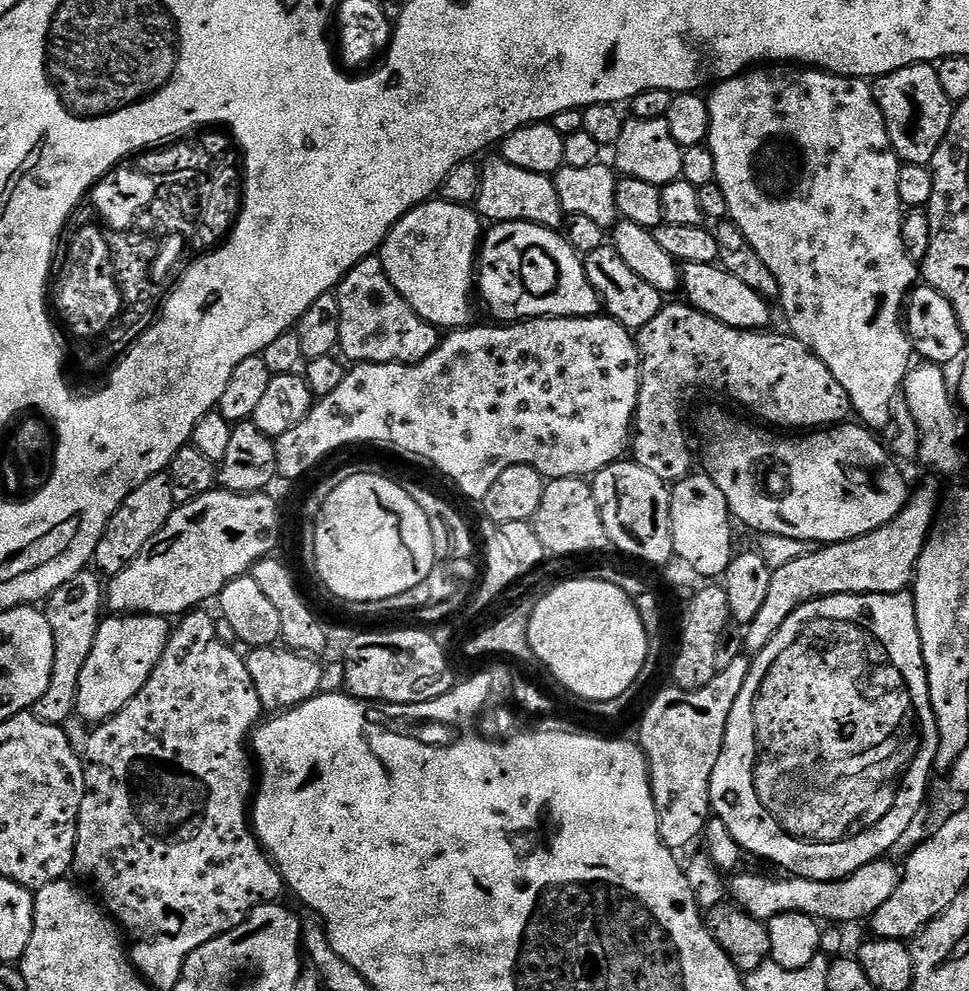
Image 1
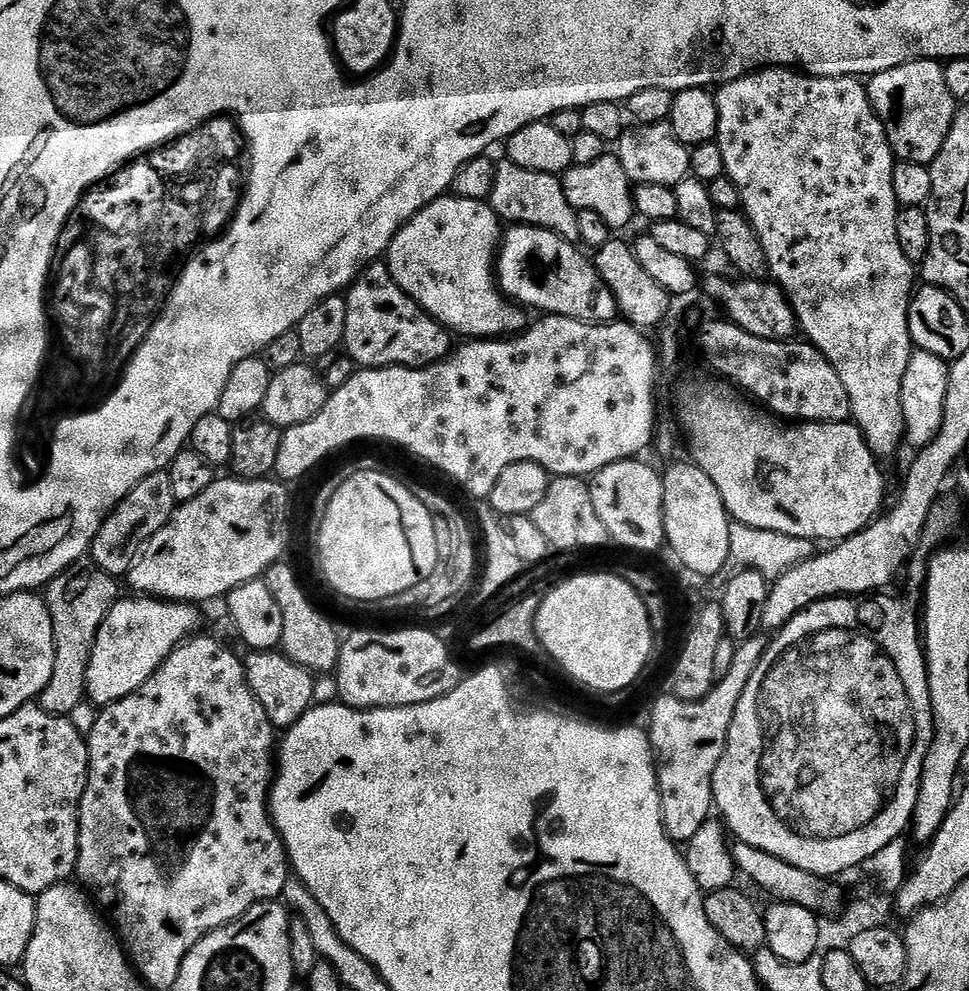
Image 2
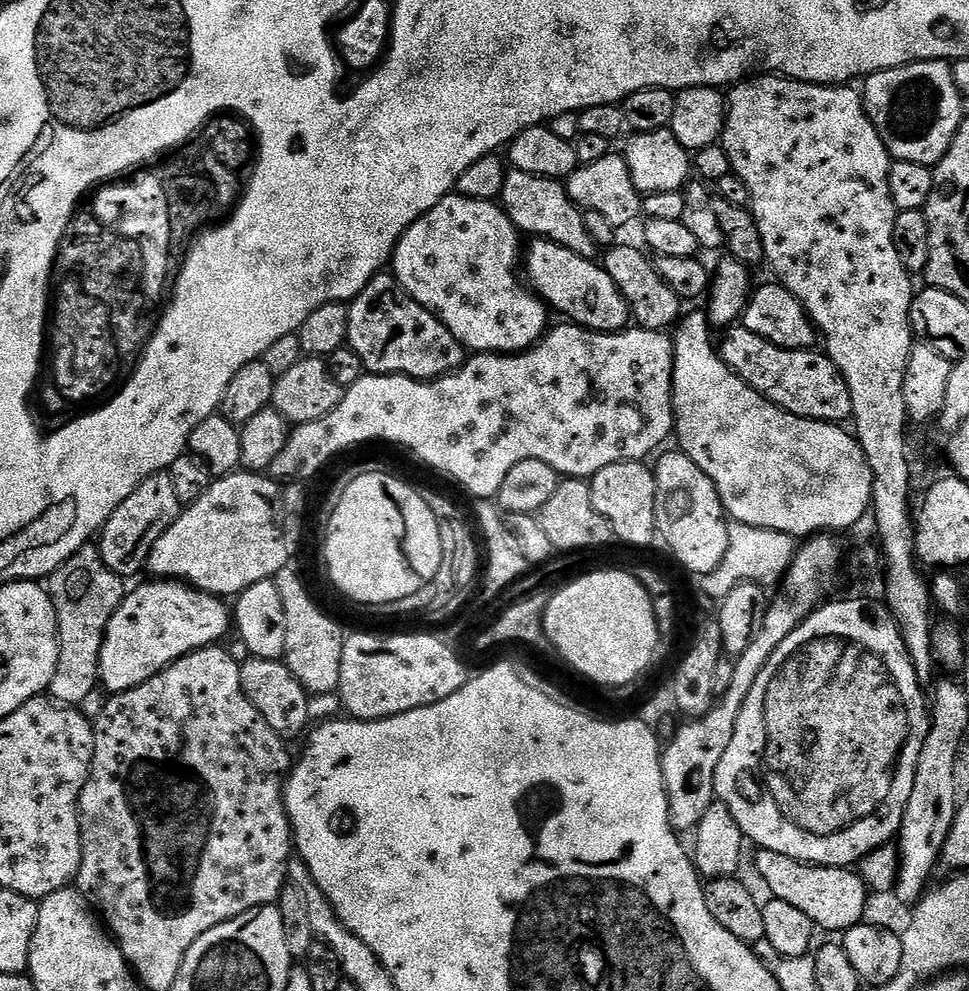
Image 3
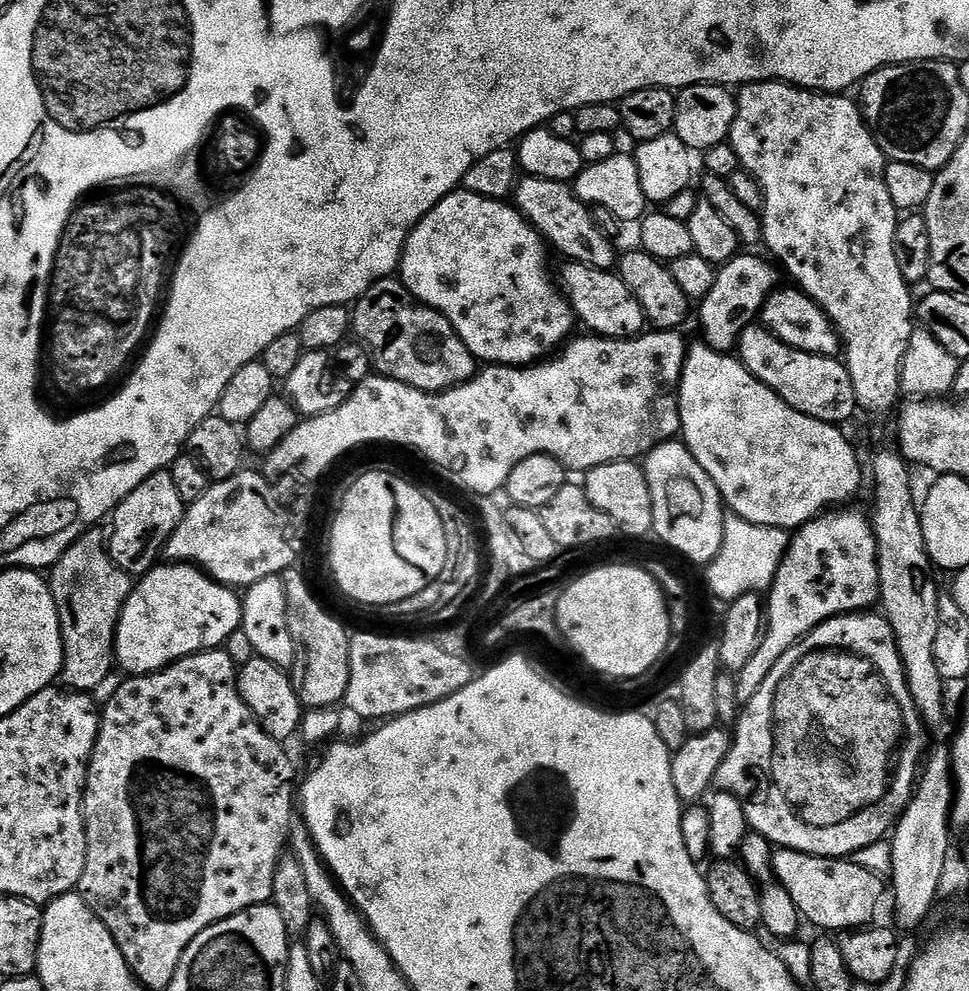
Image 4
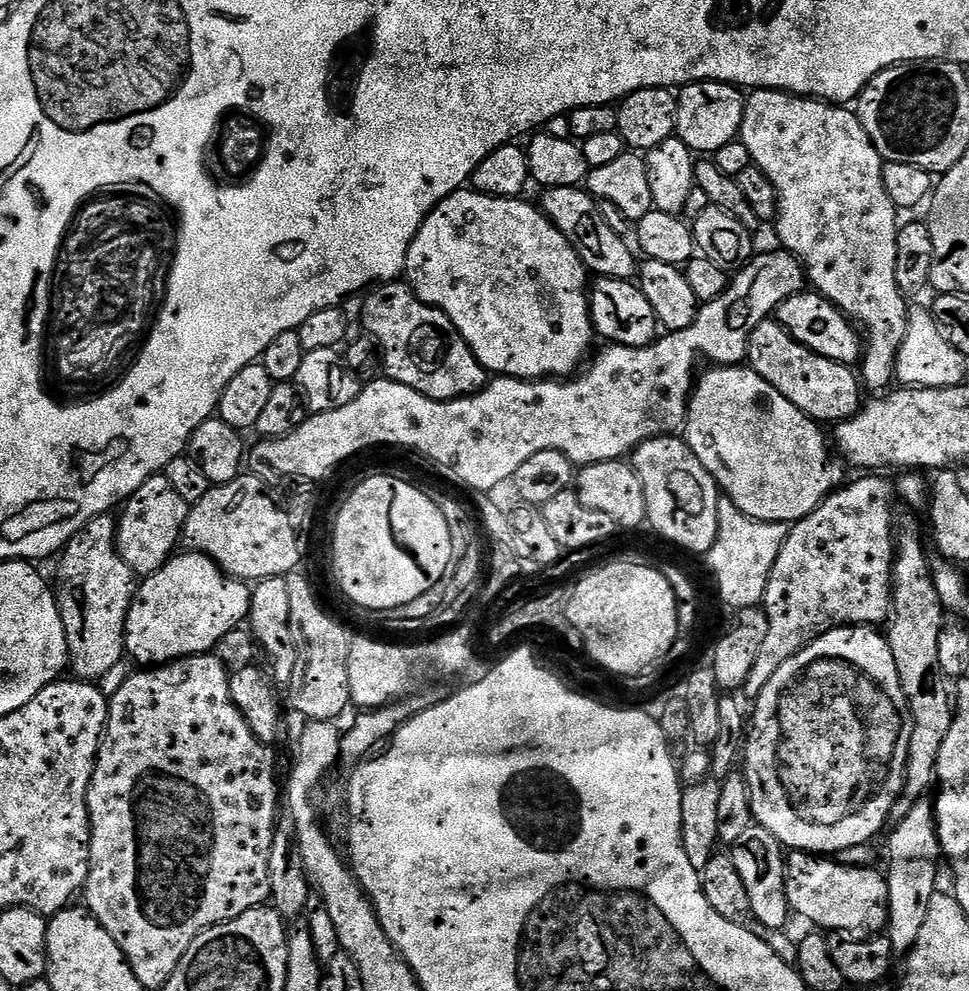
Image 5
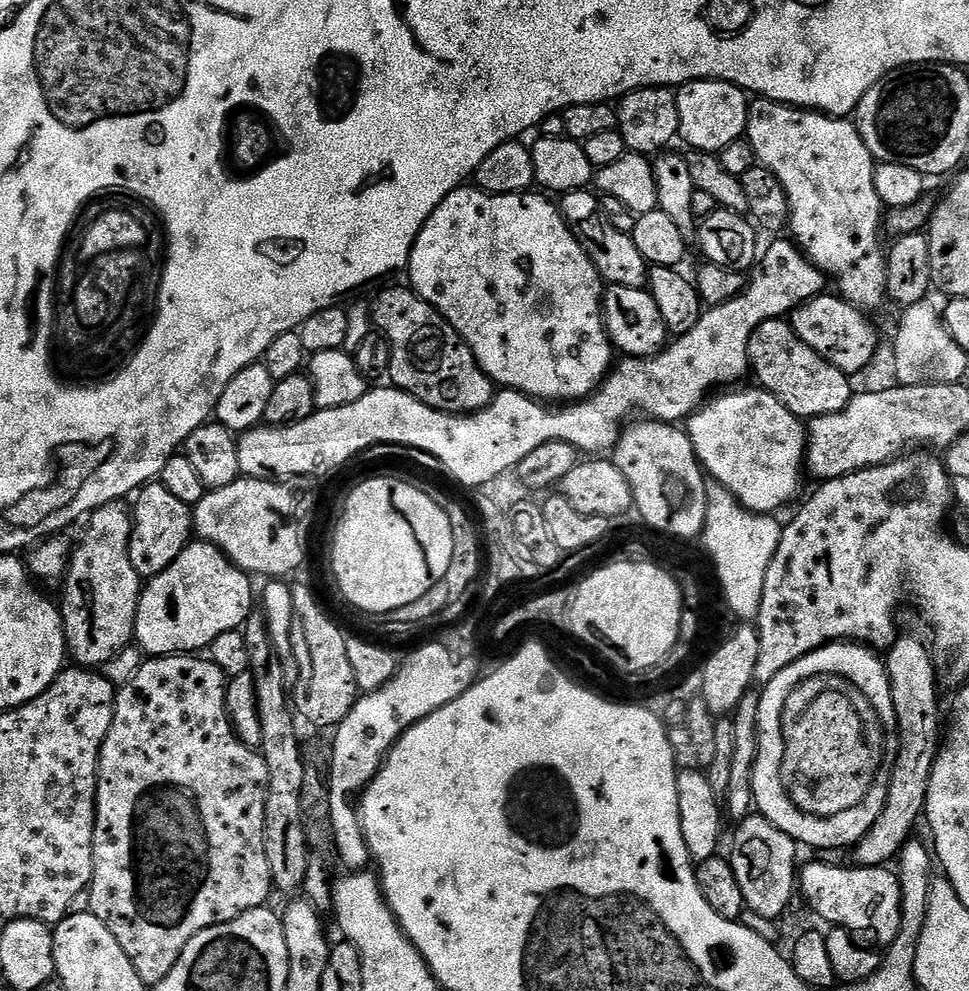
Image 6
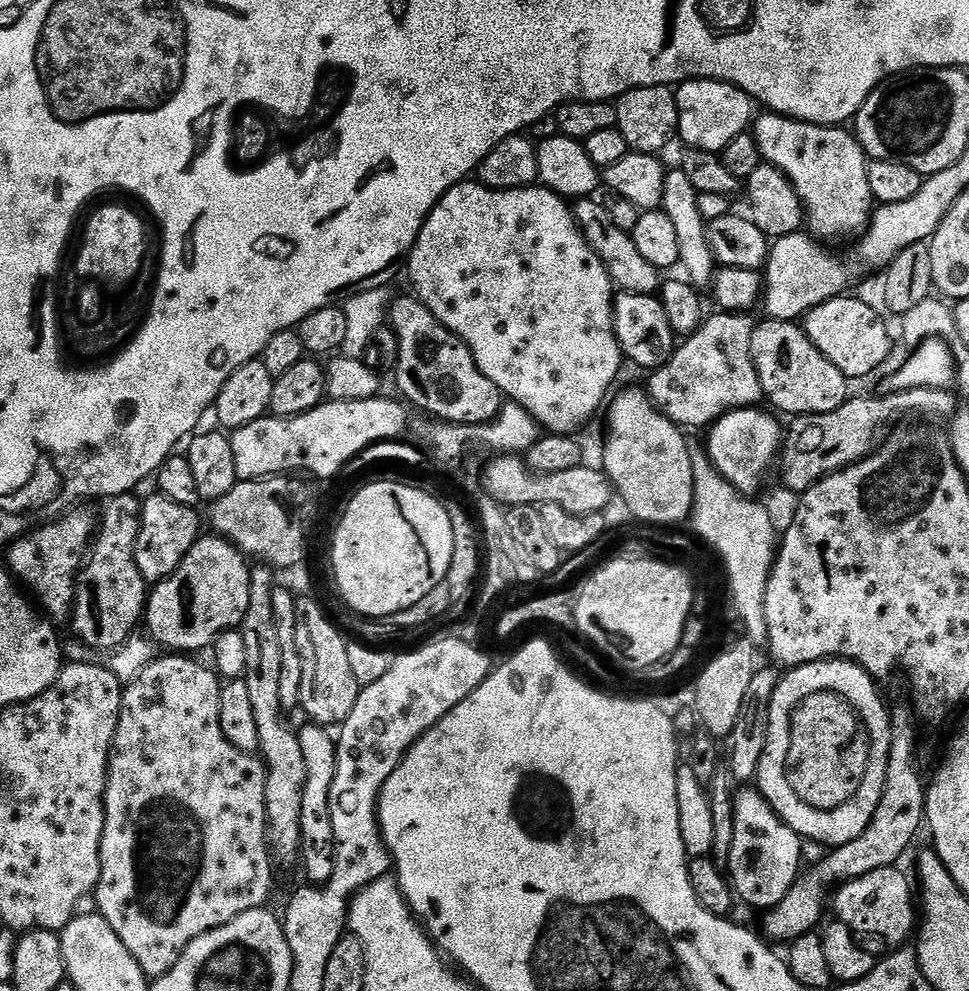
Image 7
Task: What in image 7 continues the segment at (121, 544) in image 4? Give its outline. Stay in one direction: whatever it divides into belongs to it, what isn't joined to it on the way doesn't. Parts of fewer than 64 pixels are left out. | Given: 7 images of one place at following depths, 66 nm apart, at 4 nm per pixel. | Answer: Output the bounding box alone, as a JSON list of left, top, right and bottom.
[136,494,202,582]

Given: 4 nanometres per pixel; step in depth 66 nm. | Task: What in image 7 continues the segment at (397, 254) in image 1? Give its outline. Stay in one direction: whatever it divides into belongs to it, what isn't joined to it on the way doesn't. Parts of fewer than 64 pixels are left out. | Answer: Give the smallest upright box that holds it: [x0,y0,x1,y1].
[406,182,626,434]

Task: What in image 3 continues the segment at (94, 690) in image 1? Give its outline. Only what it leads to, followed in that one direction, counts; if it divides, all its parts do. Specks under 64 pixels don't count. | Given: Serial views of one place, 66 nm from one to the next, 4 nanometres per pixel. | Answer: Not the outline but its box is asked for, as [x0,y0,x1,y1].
[100,580,230,694]

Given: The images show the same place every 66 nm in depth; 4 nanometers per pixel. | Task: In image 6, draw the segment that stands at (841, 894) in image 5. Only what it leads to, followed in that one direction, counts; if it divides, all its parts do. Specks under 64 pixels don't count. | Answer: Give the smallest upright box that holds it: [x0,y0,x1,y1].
[798,864,902,946]

